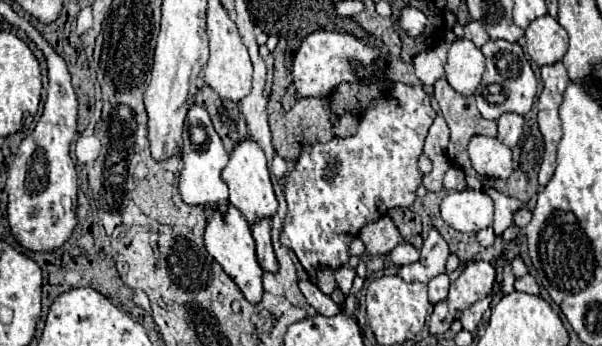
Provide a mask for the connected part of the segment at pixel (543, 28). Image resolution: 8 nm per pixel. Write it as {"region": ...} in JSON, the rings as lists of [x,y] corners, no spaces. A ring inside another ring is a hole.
{"region":[[[542,16],[526,28],[526,44],[530,58],[542,68],[562,60],[568,48],[566,30],[552,16]]]}

